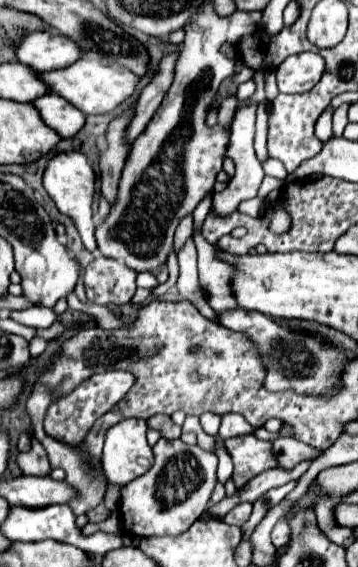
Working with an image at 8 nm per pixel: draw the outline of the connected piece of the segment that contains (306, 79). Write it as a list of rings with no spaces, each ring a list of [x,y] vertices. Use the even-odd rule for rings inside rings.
[[[299,53],[291,55],[277,67],[277,81],[281,93],[305,93],[321,79],[325,71],[325,61],[319,53]]]

